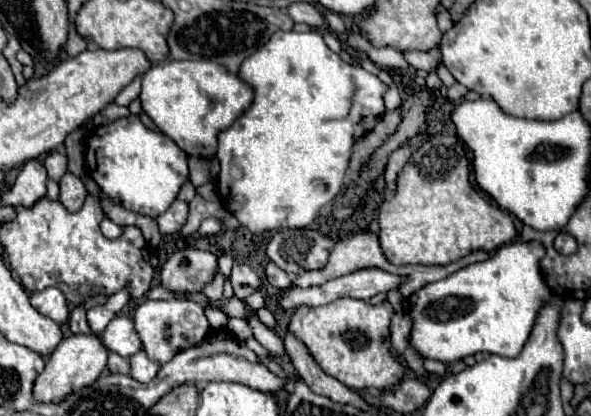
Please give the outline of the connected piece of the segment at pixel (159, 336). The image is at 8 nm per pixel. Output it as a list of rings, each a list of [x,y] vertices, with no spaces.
[[[143,301],[135,311],[135,329],[143,341],[143,349],[147,355],[159,363],[167,363],[175,353],[193,347],[203,337],[211,333],[211,325],[205,317],[203,307],[199,307],[193,301]]]

